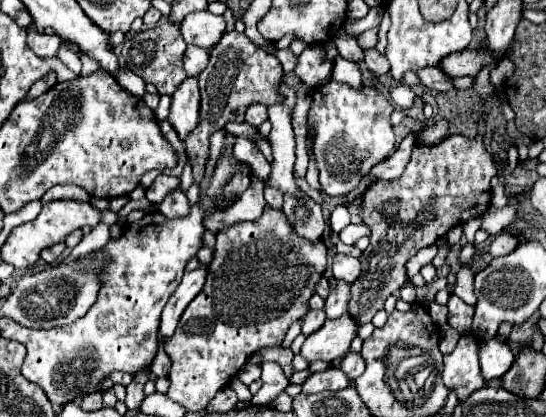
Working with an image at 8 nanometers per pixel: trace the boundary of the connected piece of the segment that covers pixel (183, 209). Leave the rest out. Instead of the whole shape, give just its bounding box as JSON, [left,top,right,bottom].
[159,188,189,220]

